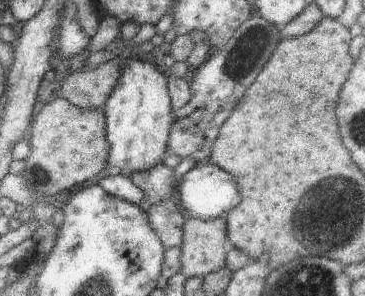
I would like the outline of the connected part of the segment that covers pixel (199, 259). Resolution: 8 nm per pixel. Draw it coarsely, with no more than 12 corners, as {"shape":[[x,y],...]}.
{"shape":[[225,217],[182,225],[181,273],[200,277],[225,263]]}

